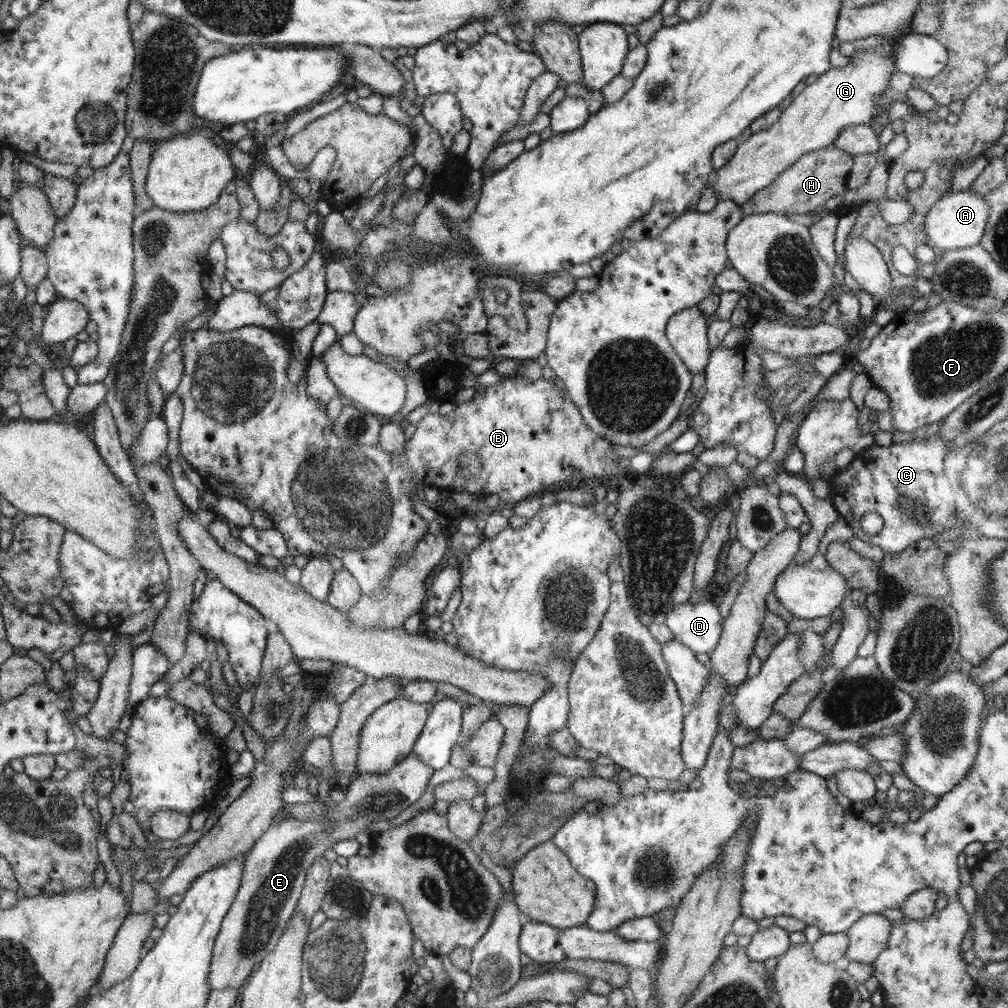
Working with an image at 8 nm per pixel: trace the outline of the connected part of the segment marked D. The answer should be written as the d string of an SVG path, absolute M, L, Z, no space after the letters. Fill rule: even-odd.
M712 600L677 604L665 618L674 639L695 654L709 655L716 650L723 631L722 615Z

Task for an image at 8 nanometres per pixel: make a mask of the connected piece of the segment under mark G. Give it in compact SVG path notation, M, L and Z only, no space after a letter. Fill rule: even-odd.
M910 21L898 35L884 37L889 41L885 47L859 50L850 56L850 64L846 67L831 67L818 78L809 80L804 90L793 97L790 105L781 111L774 124L752 133L738 146L724 167L715 170L710 183L719 194L718 198L728 198L736 204L744 204L759 190L772 185L774 179L792 167L792 164L796 164L800 156L832 146L839 132L847 126L868 124L874 116L878 116L889 103L884 90L888 88L892 73L897 71L895 50L902 38L914 34L912 25Z

